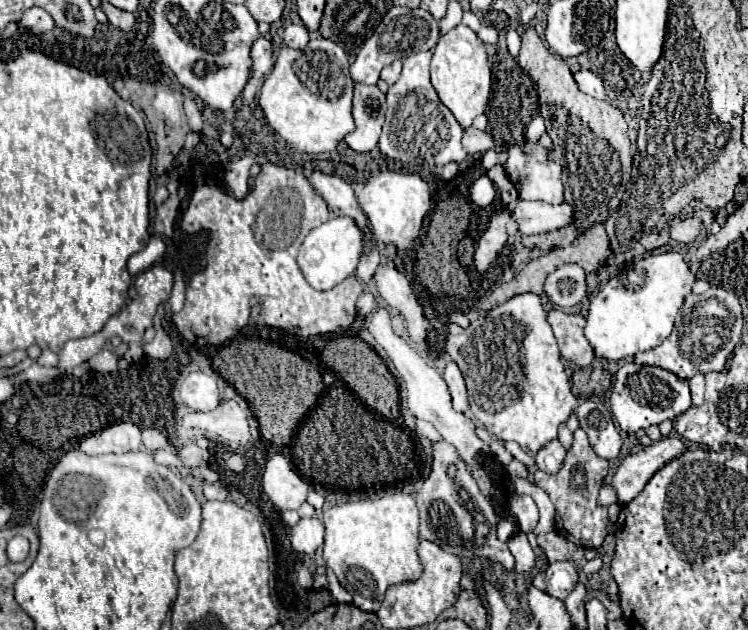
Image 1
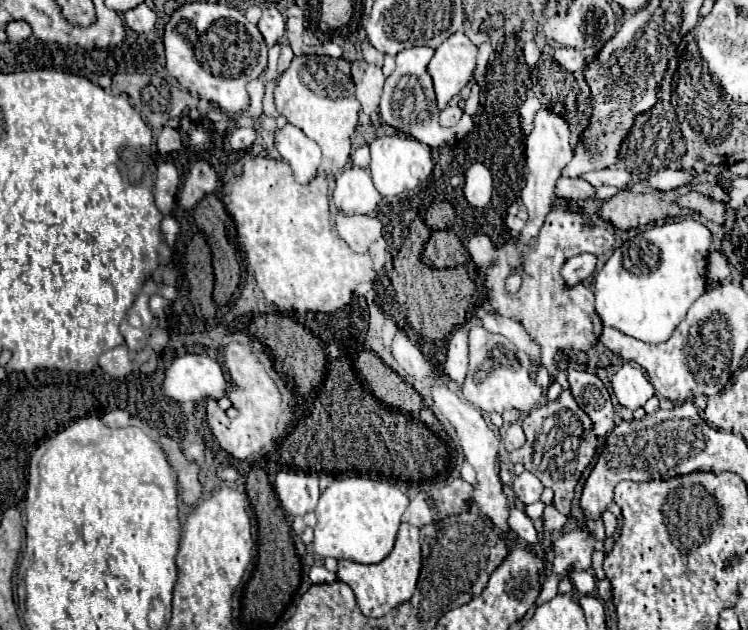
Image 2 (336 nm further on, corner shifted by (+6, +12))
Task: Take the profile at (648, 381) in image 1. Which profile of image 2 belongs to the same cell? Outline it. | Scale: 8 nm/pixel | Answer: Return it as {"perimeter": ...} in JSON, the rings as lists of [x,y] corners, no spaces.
{"perimeter":[[[636,362],[622,364],[622,368],[612,378],[612,390],[618,402],[630,410],[642,408],[656,392],[648,380],[646,370],[640,368]]]}

